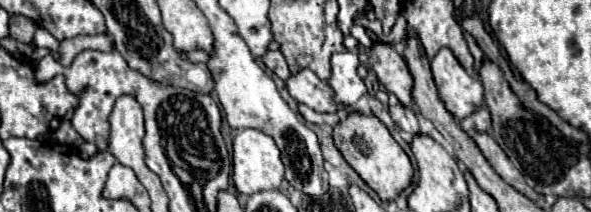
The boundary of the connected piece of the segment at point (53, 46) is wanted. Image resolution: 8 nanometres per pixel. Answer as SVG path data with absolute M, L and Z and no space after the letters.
M41 26L37 27L37 30L33 37L33 43L38 48L48 48L51 51L53 57L59 59L59 46L60 42L53 38L47 30L43 30Z

